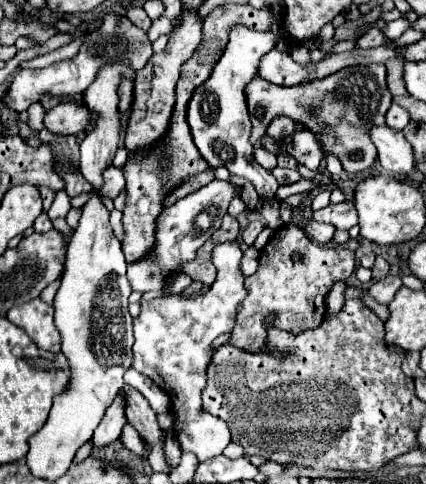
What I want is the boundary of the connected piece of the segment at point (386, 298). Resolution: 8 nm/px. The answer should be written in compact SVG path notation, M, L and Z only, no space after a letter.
M388 275L380 281L374 281L374 285L368 289L368 293L374 299L378 299L380 303L390 303L400 287L402 287L402 279L398 275Z

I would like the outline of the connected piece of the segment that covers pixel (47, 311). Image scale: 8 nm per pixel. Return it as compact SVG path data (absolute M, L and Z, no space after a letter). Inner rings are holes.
M40 297L20 307L12 307L8 319L22 327L30 339L44 351L60 351L60 331L54 325L54 307L46 305Z

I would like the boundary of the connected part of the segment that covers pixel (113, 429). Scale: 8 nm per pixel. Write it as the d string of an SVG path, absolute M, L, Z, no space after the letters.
M116 395L114 403L108 407L108 411L104 413L100 425L96 427L94 431L94 447L100 447L100 445L110 445L112 441L116 441L122 433L122 427L126 425L126 415L124 415L124 395Z

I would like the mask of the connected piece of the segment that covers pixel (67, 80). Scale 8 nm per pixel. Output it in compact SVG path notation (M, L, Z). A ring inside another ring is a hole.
M106 13L104 15L104 25L90 33L88 39L84 41L84 45L80 47L80 53L70 59L70 61L60 61L60 63L54 63L50 67L44 67L44 69L26 69L26 71L18 71L16 77L12 79L10 87L6 89L2 101L6 107L10 107L12 111L16 113L22 113L26 111L32 103L40 101L44 95L56 95L56 97L76 97L76 95L82 95L84 89L96 79L96 73L98 69L108 61L112 59L114 55L126 55L126 59L130 61L130 65L134 69L140 69L148 63L148 59L152 57L152 43L148 41L148 35L138 29L132 21L128 19L122 19L120 15L116 13Z

